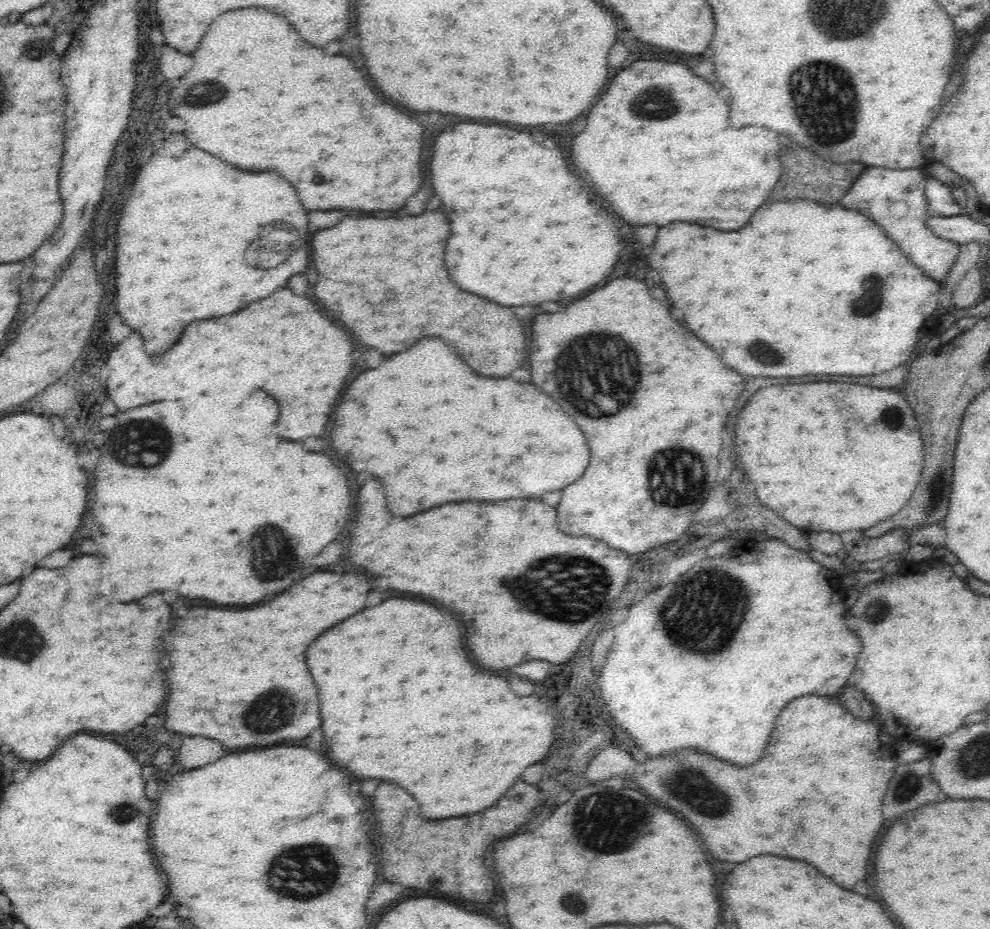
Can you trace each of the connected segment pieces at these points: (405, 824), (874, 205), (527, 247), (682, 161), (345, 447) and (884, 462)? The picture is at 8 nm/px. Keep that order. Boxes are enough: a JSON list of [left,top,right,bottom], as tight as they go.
[[372,780,542,904],[838,167,961,281],[430,124,620,306],[572,60,782,230],[332,338,590,516],[736,382,924,532]]

